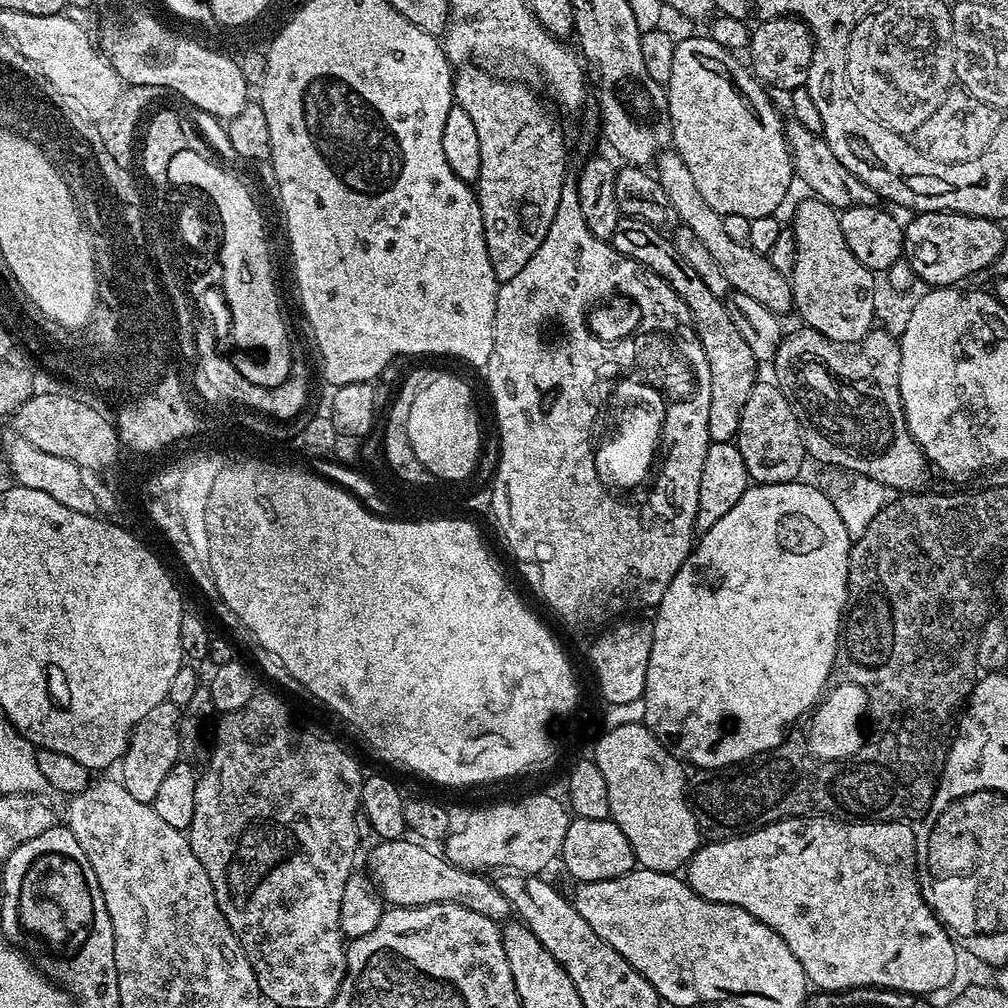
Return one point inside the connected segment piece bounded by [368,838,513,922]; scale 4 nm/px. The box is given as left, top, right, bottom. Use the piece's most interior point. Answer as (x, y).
(409, 876)

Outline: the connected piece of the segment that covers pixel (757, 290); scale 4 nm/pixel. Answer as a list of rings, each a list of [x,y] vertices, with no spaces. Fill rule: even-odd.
[[[664,150],[654,161],[654,175],[666,194],[669,196],[669,206],[672,208],[675,219],[681,225],[694,234],[698,234],[698,239],[706,245],[706,250],[722,266],[722,274],[726,274],[726,282],[733,293],[742,293],[749,298],[754,298],[767,310],[777,314],[792,312],[794,299],[792,297],[792,281],[787,275],[778,270],[768,261],[767,256],[758,254],[745,241],[730,238],[724,229],[724,217],[718,214],[706,203],[706,198],[694,186],[694,178],[690,175],[690,169],[686,162],[674,150]],[[656,168],[656,169],[655,169]]]

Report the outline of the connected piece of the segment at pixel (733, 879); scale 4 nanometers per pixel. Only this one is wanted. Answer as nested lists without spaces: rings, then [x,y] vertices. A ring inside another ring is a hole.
[[[822,815],[794,816],[791,820],[779,820],[767,824],[744,836],[732,836],[729,840],[713,839],[712,844],[705,843],[696,855],[686,865],[686,879],[688,885],[699,896],[710,902],[736,904],[742,910],[754,914],[758,922],[770,926],[786,946],[790,946],[790,954],[802,962],[802,970],[808,976],[809,985],[826,992],[842,992],[845,990],[863,990],[875,988],[877,990],[891,990],[893,992],[910,992],[913,994],[932,994],[940,992],[956,976],[956,952],[949,931],[943,922],[934,914],[934,910],[922,898],[920,883],[916,877],[916,833],[913,825],[905,822],[848,822],[840,818],[829,818]]]

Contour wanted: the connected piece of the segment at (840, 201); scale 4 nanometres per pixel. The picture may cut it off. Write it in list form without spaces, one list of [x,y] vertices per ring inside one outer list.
[[[788,118],[784,120],[784,136],[788,140],[788,153],[792,155],[792,170],[797,181],[800,180],[809,188],[809,193],[825,200],[837,210],[854,206],[870,206],[876,204],[878,197],[874,189],[866,182],[860,181],[834,156],[823,135],[806,130],[802,122]]]

